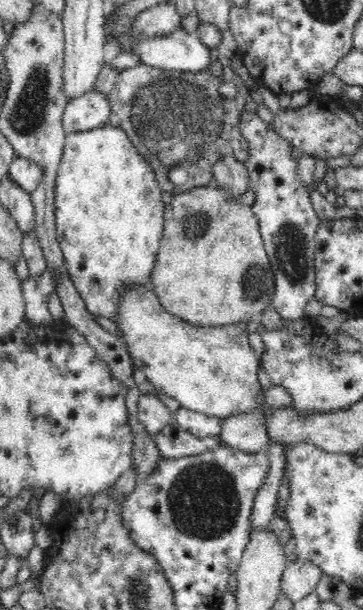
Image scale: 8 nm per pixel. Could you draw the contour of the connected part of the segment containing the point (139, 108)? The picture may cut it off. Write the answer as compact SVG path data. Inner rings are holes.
M216 49L211 50L210 54L215 61L203 72L162 70L143 63L131 66L118 75L117 83L107 94L107 100L111 104L109 124L122 128L140 156L154 169L161 190L173 195L212 185L212 167L221 157L231 154L244 163L248 156L249 146L238 125L240 115L245 110L245 100L251 92L234 70L223 66ZM217 65L224 70L219 81L214 80L209 72Z

